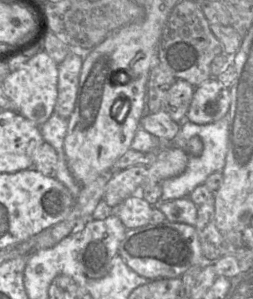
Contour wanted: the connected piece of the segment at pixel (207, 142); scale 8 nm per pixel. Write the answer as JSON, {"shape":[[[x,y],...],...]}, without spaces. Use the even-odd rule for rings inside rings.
{"shape":[[[229,114],[214,123],[203,125],[195,124],[185,119],[180,124],[180,130],[172,139],[170,144],[182,149],[187,154],[188,165],[181,175],[173,178],[168,178],[161,182],[163,190],[161,201],[169,201],[183,197],[189,197],[191,192],[198,185],[203,184],[210,174],[216,171],[222,171],[225,166],[226,155],[228,152],[228,136]],[[194,136],[199,136],[203,143],[202,153],[198,156],[193,155],[188,146],[188,141]]]}

